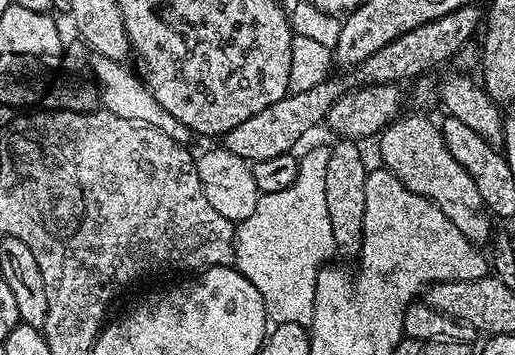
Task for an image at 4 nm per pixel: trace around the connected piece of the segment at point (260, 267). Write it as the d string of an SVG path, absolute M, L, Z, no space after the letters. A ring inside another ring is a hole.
M317 146L305 155L301 154L297 179L283 191L262 195L255 204L255 212L251 212L251 216L236 227L235 268L243 277L251 280L255 288L259 288L259 296L263 296L265 305L265 317L270 323L290 322L304 327L312 323L317 278L323 273L329 253L332 255L335 250L324 191L329 153L325 146Z

